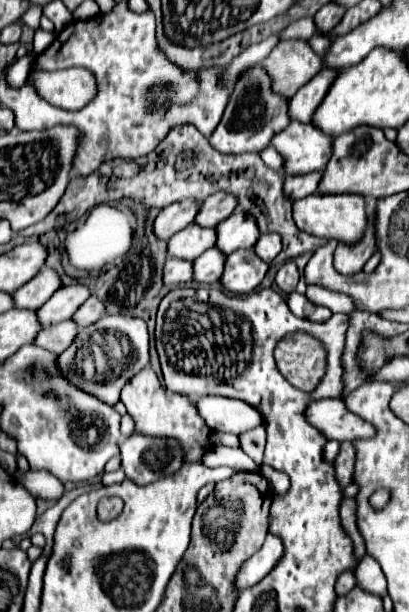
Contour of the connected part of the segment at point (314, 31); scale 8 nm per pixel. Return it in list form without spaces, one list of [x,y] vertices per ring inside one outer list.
[[[303,17],[303,19],[291,23],[287,29],[283,29],[281,35],[283,35],[283,39],[297,39],[297,37],[299,39],[311,39],[315,35],[321,35],[321,31],[315,27],[313,17]]]

